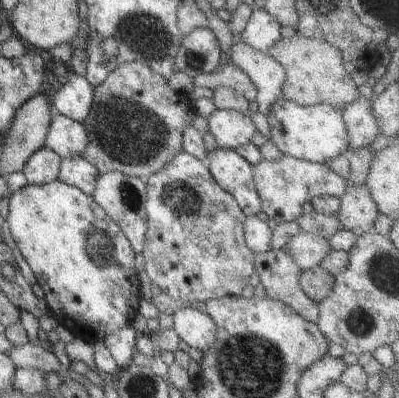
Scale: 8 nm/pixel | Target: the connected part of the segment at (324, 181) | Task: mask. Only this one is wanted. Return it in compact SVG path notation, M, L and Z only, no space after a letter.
M284 154L273 160L257 161L252 168L252 181L260 200L260 211L276 223L295 221L301 205L312 198L325 195L340 198L347 180L337 176L325 163L312 163Z

